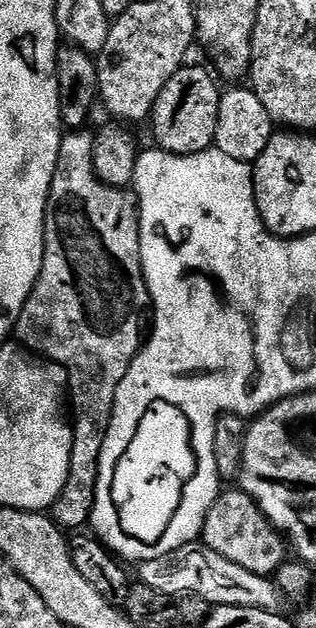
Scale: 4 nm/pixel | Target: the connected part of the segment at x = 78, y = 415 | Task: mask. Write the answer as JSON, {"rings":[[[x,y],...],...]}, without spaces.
{"rings":[[[67,133],[60,144],[60,156],[56,160],[56,172],[46,205],[44,264],[16,327],[16,338],[21,345],[63,366],[70,378],[68,402],[72,407],[74,427],[72,460],[68,480],[64,480],[64,492],[56,496],[52,507],[54,523],[63,532],[81,531],[78,529],[94,517],[100,456],[116,404],[116,388],[120,388],[120,380],[128,376],[132,360],[144,345],[142,317],[145,314],[147,317],[151,305],[140,256],[138,199],[129,189],[105,186],[99,182],[92,164],[94,134],[86,133]]]}

